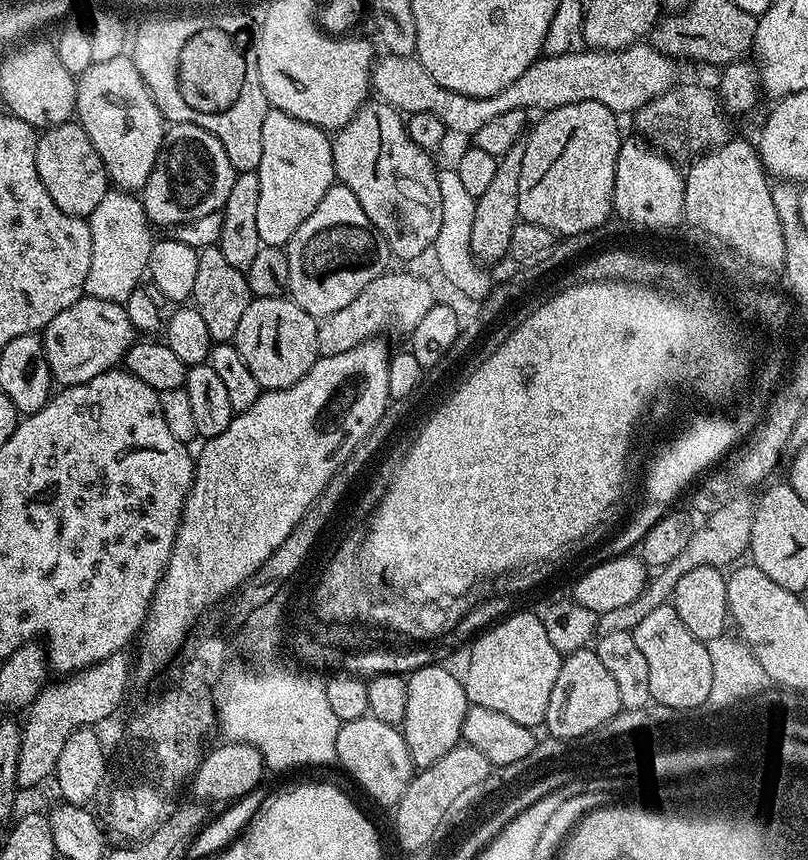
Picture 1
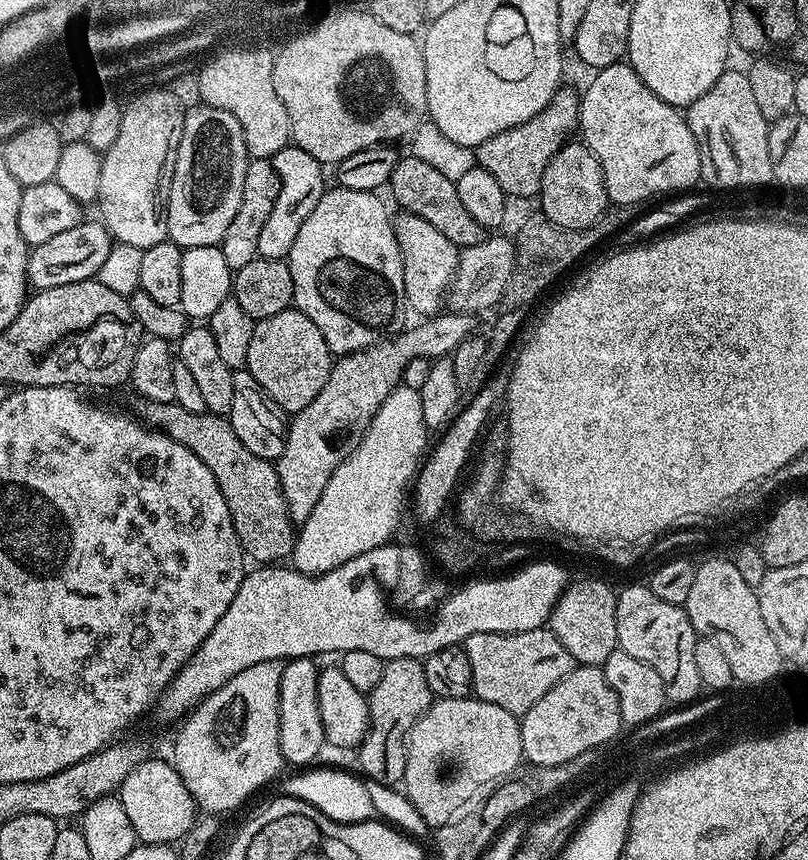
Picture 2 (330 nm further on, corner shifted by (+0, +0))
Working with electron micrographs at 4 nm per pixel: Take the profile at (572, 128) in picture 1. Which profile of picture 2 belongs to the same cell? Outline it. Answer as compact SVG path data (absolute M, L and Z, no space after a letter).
M565 143L558 154L550 158L550 166L546 166L546 174L542 174L538 208L550 222L566 230L582 230L598 222L610 201L608 191L604 188L604 175L598 158L594 158L584 143L572 143Z

